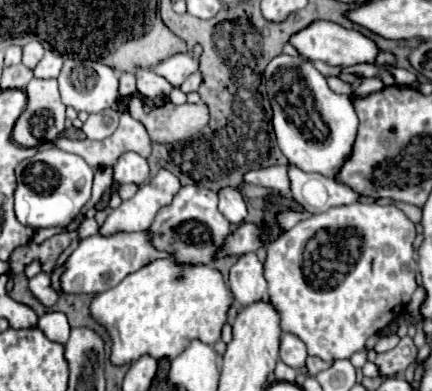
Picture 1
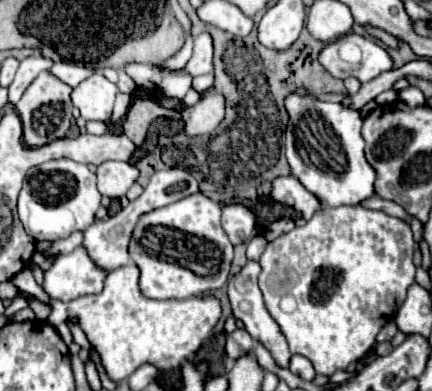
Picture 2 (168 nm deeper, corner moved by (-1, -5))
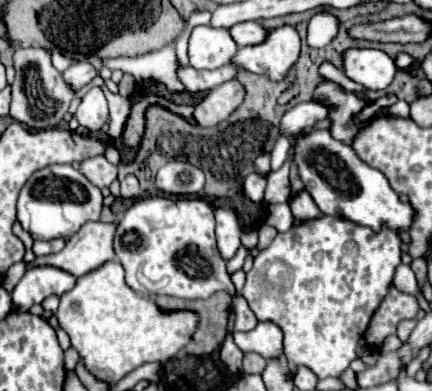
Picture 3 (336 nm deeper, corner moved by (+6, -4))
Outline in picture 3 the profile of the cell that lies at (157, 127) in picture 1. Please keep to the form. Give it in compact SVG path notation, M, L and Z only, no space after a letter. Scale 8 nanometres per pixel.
M236 80L212 88L206 94L206 98L194 108L196 124L202 128L212 128L224 122L224 118L228 118L240 106L242 98L244 98L244 88Z

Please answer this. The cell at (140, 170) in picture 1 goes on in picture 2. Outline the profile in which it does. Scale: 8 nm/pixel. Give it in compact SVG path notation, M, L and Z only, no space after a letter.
M107 161L97 167L97 189L107 197L123 197L137 181L139 171L125 161Z

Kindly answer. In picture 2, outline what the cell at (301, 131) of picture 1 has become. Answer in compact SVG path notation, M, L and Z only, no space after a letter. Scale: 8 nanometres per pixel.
M289 95L285 107L289 111L289 125L285 129L287 161L307 191L329 207L361 205L361 201L377 193L375 169L367 163L363 153L365 141L361 137L359 111L343 107L341 103L315 101L311 95Z

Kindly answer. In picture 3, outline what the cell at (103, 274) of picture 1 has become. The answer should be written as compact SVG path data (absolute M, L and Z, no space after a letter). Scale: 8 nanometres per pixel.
M34 266L28 268L22 280L12 290L12 302L20 312L26 312L32 304L40 304L44 298L64 292L76 286L76 276L56 266Z

